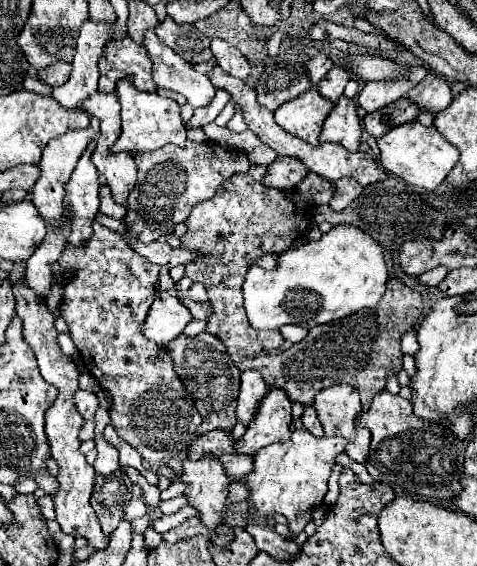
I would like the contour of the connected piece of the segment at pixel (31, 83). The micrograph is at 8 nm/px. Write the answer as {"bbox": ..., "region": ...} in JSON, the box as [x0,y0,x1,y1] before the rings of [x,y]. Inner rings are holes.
{"bbox":[23,76,52,96],"region":[[[26,76],[23,81],[23,87],[27,90],[36,92],[43,96],[52,96],[52,88],[42,83],[40,80]]]}

